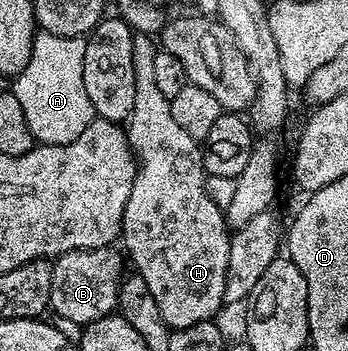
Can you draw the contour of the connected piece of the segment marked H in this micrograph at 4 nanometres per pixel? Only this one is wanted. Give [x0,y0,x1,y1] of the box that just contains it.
[120,32,232,330]

